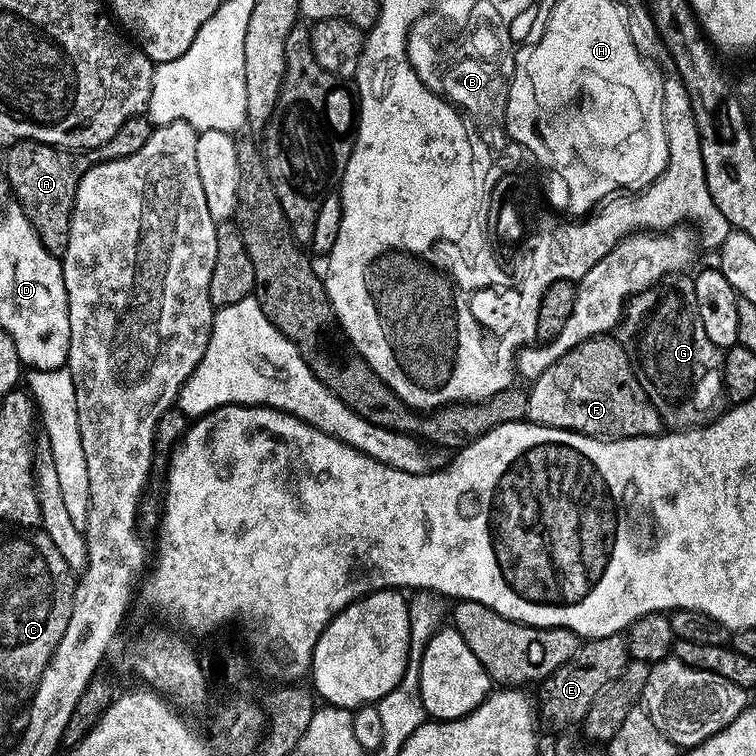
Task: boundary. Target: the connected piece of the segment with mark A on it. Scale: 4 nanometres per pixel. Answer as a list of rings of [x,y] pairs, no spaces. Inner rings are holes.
[[[19,140],[16,144],[9,144],[5,152],[8,153],[4,156],[4,172],[16,195],[13,196],[15,203],[20,205],[49,254],[63,257],[68,245],[72,207],[76,201],[82,164],[72,157],[75,155],[71,151],[33,140]]]

